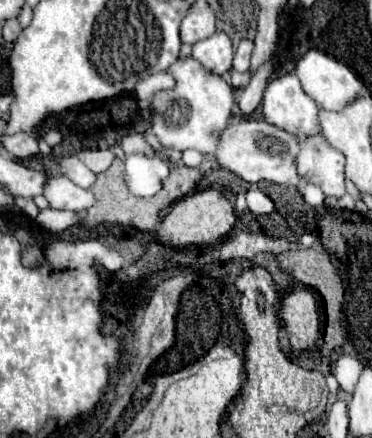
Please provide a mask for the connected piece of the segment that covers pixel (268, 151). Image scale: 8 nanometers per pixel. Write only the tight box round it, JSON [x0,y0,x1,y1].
[214,118,300,186]

